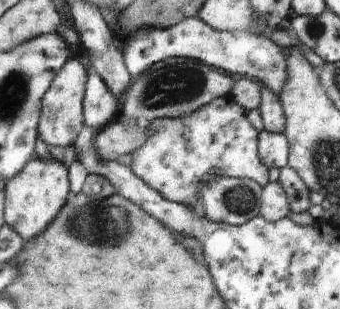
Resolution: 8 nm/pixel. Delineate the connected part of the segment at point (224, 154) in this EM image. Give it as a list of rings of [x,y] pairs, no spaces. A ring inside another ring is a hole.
[[[230,96],[216,98],[202,106],[200,110],[183,118],[156,118],[149,123],[151,131],[144,145],[134,150],[132,163],[128,166],[131,172],[142,179],[147,186],[160,192],[171,202],[190,205],[195,200],[195,191],[206,173],[230,178],[248,178],[262,187],[268,185],[269,168],[261,162],[257,152],[257,132],[248,121],[247,109],[238,105]]]

